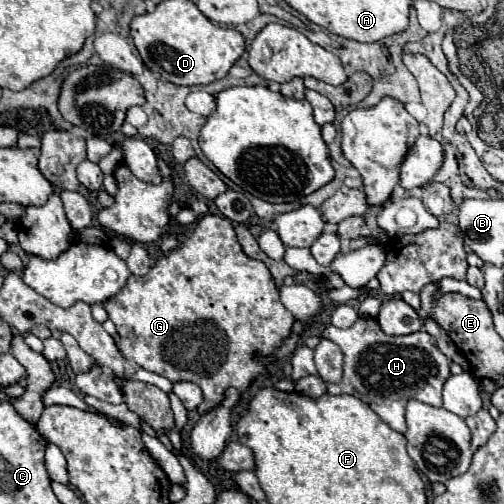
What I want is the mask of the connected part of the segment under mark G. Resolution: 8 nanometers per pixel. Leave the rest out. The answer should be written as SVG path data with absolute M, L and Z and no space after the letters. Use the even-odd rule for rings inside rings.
M204 214L198 222L196 222L196 228L192 232L192 236L178 248L178 250L172 250L164 256L160 256L156 260L156 264L150 268L150 272L146 276L130 276L126 286L116 294L112 296L108 302L104 302L104 308L108 312L108 318L116 324L116 330L118 330L118 336L120 341L118 347L124 357L130 360L134 360L138 366L142 366L144 370L150 370L150 372L156 372L160 376L166 376L170 382L178 382L178 380L190 380L190 382L196 382L200 384L202 392L204 392L204 400L202 404L198 406L198 412L204 414L208 410L212 410L220 400L222 400L222 394L228 386L234 386L238 390L246 390L254 378L258 378L260 374L260 366L262 362L268 362L270 360L270 354L280 346L280 342L290 334L290 326L294 324L294 318L292 314L282 306L280 298L278 298L278 288L274 284L274 278L270 274L270 270L266 268L264 262L260 260L252 260L244 254L242 246L238 244L238 238L236 238L236 232L234 232L234 226L228 218L224 216L216 216L216 214Z

